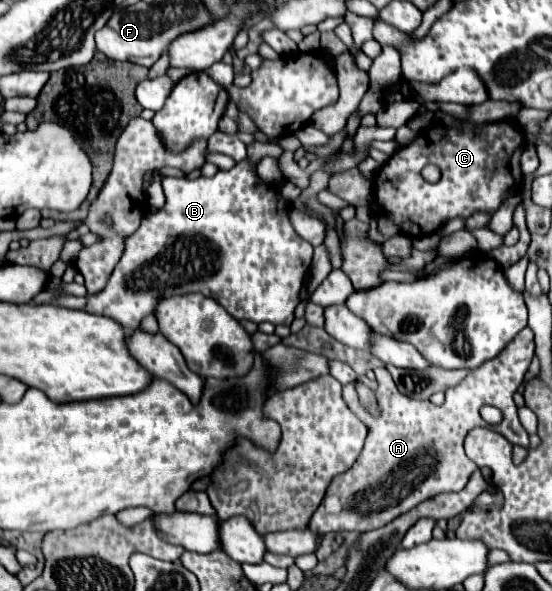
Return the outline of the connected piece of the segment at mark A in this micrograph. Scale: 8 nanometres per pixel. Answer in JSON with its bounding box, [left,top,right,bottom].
[311,326,533,534]

